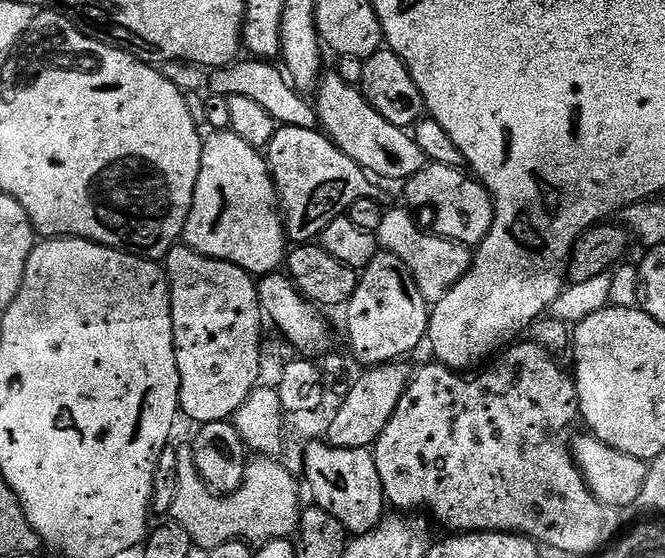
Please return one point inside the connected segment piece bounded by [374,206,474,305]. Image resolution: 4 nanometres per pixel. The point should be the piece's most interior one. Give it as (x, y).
(437, 264)

